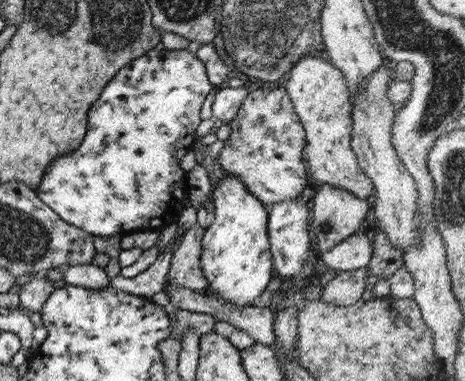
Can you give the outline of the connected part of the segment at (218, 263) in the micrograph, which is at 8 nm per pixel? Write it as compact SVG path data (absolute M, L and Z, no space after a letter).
M222 176L213 183L211 200L214 221L200 239L200 268L207 278L208 294L238 306L255 305L271 279L266 218L268 209L234 176Z

